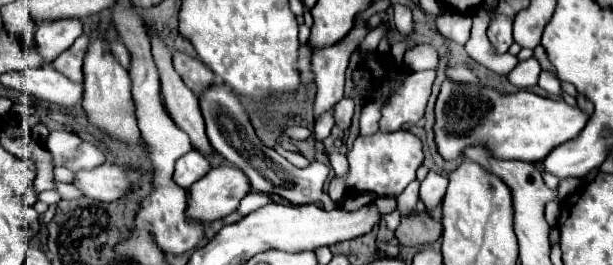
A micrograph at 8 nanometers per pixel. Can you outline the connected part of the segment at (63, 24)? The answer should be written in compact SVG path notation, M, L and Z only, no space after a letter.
M57 19L39 23L35 33L37 49L47 61L53 61L59 53L69 49L81 33L83 33L81 19Z

